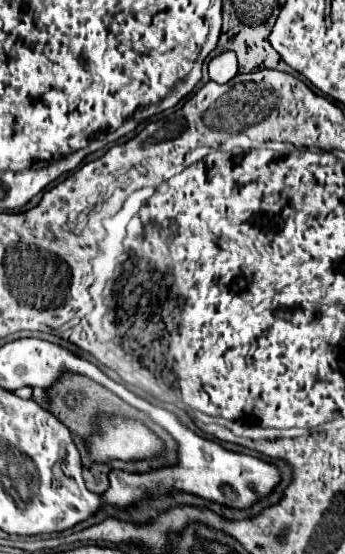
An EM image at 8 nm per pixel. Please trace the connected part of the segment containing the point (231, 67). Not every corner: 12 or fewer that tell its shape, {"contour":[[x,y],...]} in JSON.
{"contour":[[223,52],[209,62],[209,78],[229,82],[238,73],[238,61]]}

